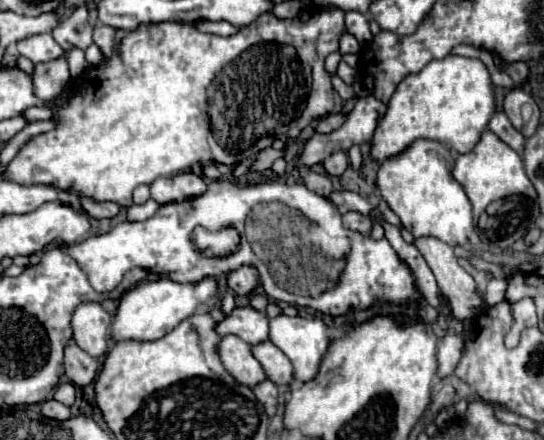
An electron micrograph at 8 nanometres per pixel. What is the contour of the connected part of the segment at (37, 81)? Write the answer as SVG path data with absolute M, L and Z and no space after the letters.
M65 59L37 63L31 73L33 93L44 101L50 101L66 89L70 79Z

